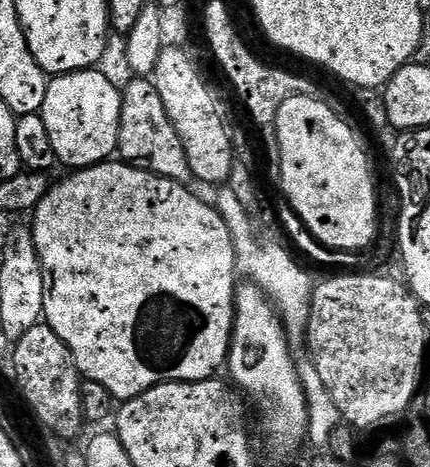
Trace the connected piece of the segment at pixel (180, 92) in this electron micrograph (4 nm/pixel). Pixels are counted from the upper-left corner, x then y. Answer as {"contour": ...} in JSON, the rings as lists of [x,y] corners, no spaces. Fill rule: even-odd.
{"contour":[[[179,45],[164,46],[161,57],[157,57],[153,82],[157,93],[161,93],[169,121],[173,121],[173,129],[177,129],[177,137],[181,137],[181,145],[185,145],[185,157],[192,176],[203,183],[223,185],[228,182],[237,162],[235,151],[231,148],[231,135],[227,132],[227,123],[219,112],[219,103],[210,85],[203,80],[198,65],[182,49]]]}

